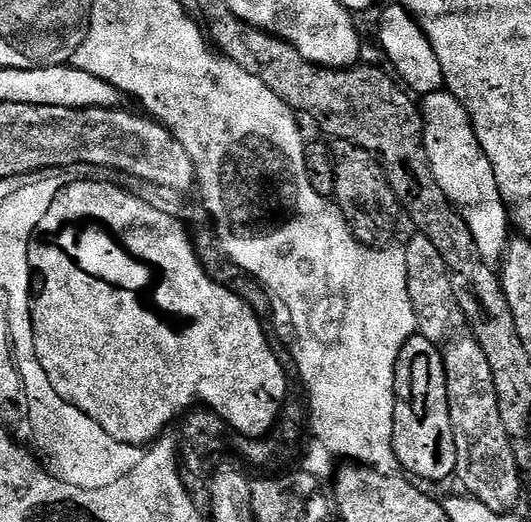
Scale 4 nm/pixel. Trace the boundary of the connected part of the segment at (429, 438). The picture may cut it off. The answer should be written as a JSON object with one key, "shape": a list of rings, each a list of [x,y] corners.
{"shape":[[[419,333],[412,335],[400,347],[392,368],[394,455],[398,458],[399,465],[407,471],[407,476],[415,475],[418,479],[438,483],[441,479],[450,479],[454,475],[456,451],[447,408],[442,405],[437,407],[430,396],[434,391],[434,367],[430,364],[430,354],[436,351],[435,344]]]}

